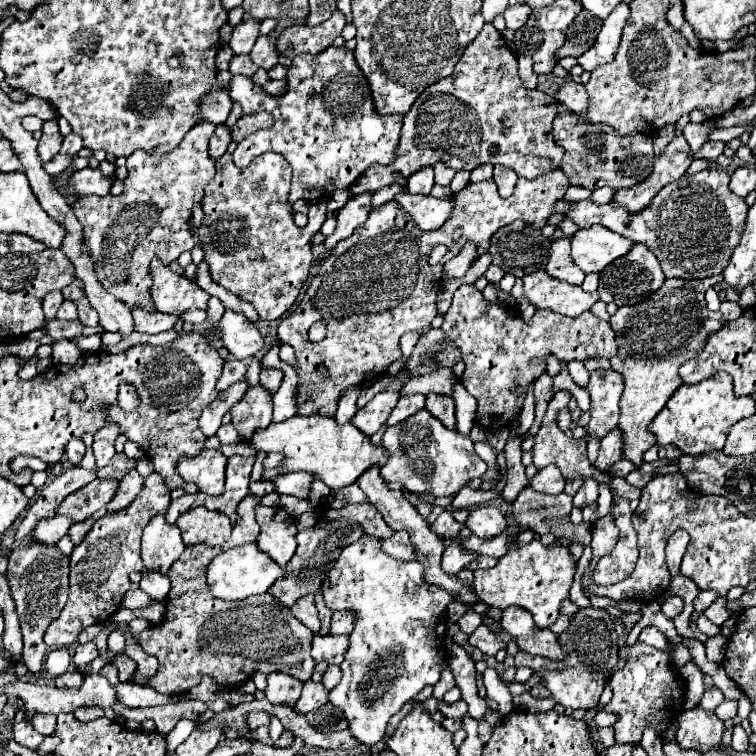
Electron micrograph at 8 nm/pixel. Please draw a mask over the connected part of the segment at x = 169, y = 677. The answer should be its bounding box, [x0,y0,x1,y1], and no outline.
[139,494,315,694]

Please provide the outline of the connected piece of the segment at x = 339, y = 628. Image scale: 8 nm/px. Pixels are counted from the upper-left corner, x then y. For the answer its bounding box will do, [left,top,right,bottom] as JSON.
[331,612,355,636]

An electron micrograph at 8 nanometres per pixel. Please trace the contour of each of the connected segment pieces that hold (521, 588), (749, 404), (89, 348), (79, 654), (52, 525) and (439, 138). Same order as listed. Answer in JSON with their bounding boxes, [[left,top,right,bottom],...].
[[473,540,575,628],[649,372,755,456],[77,334,101,352],[73,642,99,666],[35,516,73,544],[349,24,563,196]]

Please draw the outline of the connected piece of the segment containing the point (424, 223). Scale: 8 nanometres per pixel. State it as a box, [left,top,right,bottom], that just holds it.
[395,192,453,230]

